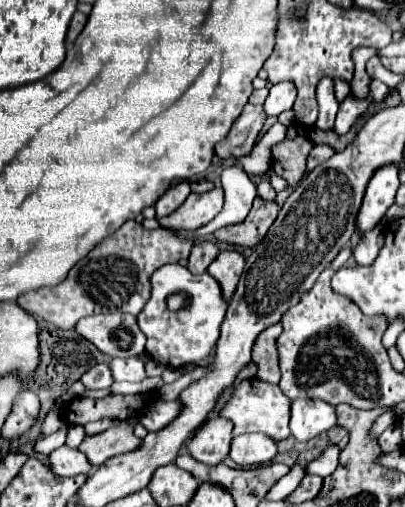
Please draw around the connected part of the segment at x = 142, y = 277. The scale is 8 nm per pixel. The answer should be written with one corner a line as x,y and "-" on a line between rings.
126,221
118,231
114,231
110,237
102,239
84,259
80,259
76,263
76,267
70,269
68,277
62,283
58,283
54,287
42,287
38,291
28,291
28,293
18,297
18,305
22,309
26,309
28,313
40,315
46,321
50,321
52,325
62,327
62,329
72,329
82,317
96,315
96,313
122,311
122,313
138,315
138,311
142,311
142,307
146,305
146,299
150,297
150,275
166,263
186,261
188,255
190,255
192,245
194,243
188,237
182,237
176,231
162,229
162,227
154,229
154,231
148,231
136,221

